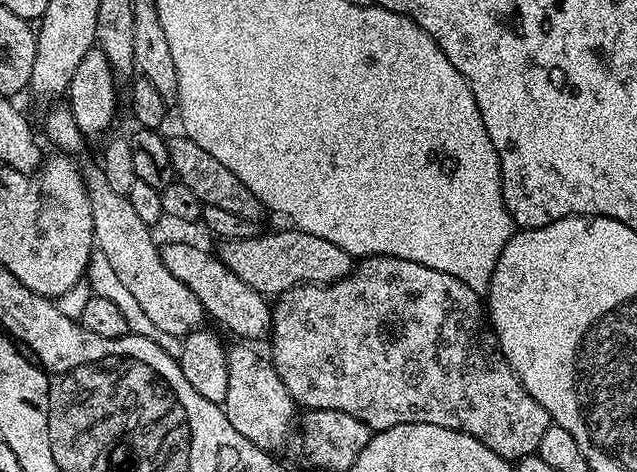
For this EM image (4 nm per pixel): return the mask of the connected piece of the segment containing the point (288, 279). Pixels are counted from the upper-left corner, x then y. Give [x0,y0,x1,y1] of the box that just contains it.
[217,229,353,297]

